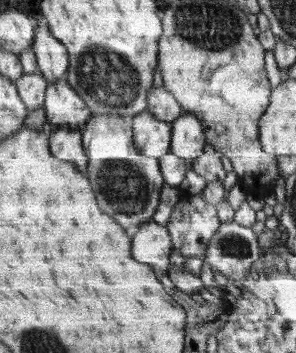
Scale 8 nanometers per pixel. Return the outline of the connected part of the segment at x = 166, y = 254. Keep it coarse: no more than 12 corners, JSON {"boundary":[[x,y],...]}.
{"boundary":[[155,221],[141,225],[132,245],[136,261],[166,273],[173,239]]}

